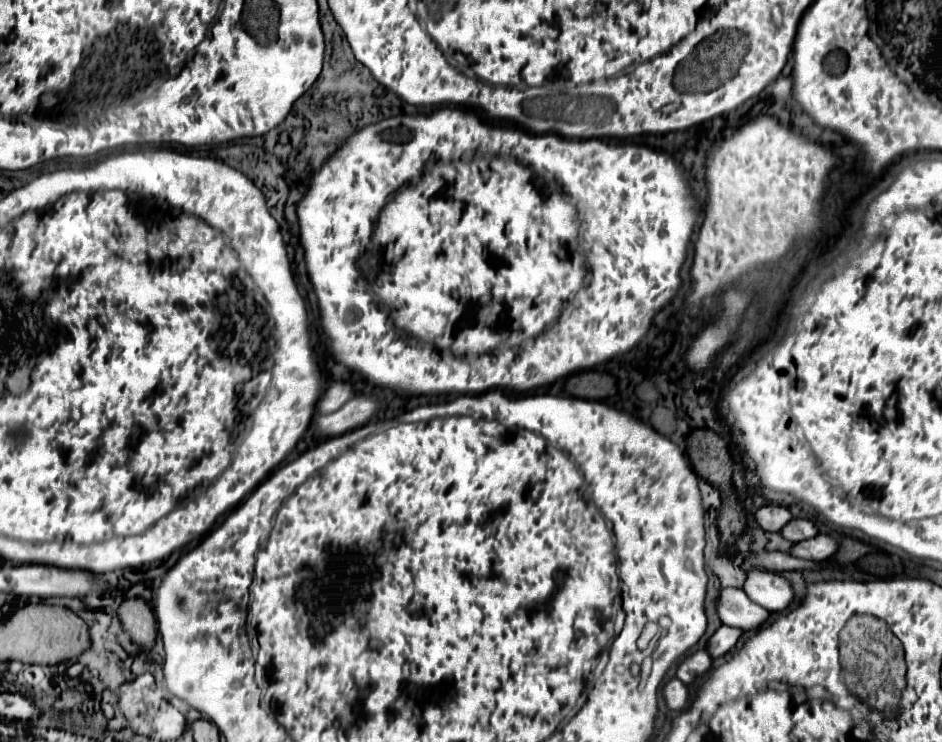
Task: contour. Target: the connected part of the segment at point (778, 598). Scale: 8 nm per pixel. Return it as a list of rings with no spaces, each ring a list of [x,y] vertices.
[[[749,570],[747,578],[743,582],[743,592],[759,606],[763,606],[769,612],[781,612],[785,610],[793,600],[791,584],[773,574],[763,570]]]

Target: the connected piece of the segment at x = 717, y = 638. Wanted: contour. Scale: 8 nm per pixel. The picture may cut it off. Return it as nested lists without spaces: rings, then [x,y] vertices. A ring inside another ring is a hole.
[[[719,626],[717,632],[709,638],[705,650],[707,650],[713,658],[723,656],[725,652],[729,652],[729,650],[737,644],[739,638],[741,638],[741,630],[729,628],[729,626]]]

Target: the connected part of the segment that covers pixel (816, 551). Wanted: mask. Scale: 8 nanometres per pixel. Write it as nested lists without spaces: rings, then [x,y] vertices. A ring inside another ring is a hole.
[[[817,534],[815,538],[811,540],[805,540],[805,542],[799,542],[799,544],[793,544],[789,548],[789,554],[795,556],[795,558],[803,558],[803,560],[813,560],[813,562],[823,562],[827,560],[829,556],[833,556],[837,552],[837,540],[831,538],[831,536],[825,536],[825,534]]]

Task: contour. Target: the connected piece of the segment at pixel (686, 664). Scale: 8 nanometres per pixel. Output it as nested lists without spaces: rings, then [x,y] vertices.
[[[697,650],[691,656],[687,656],[679,668],[677,668],[677,678],[685,684],[691,684],[697,676],[707,672],[711,668],[711,656],[705,650]]]

